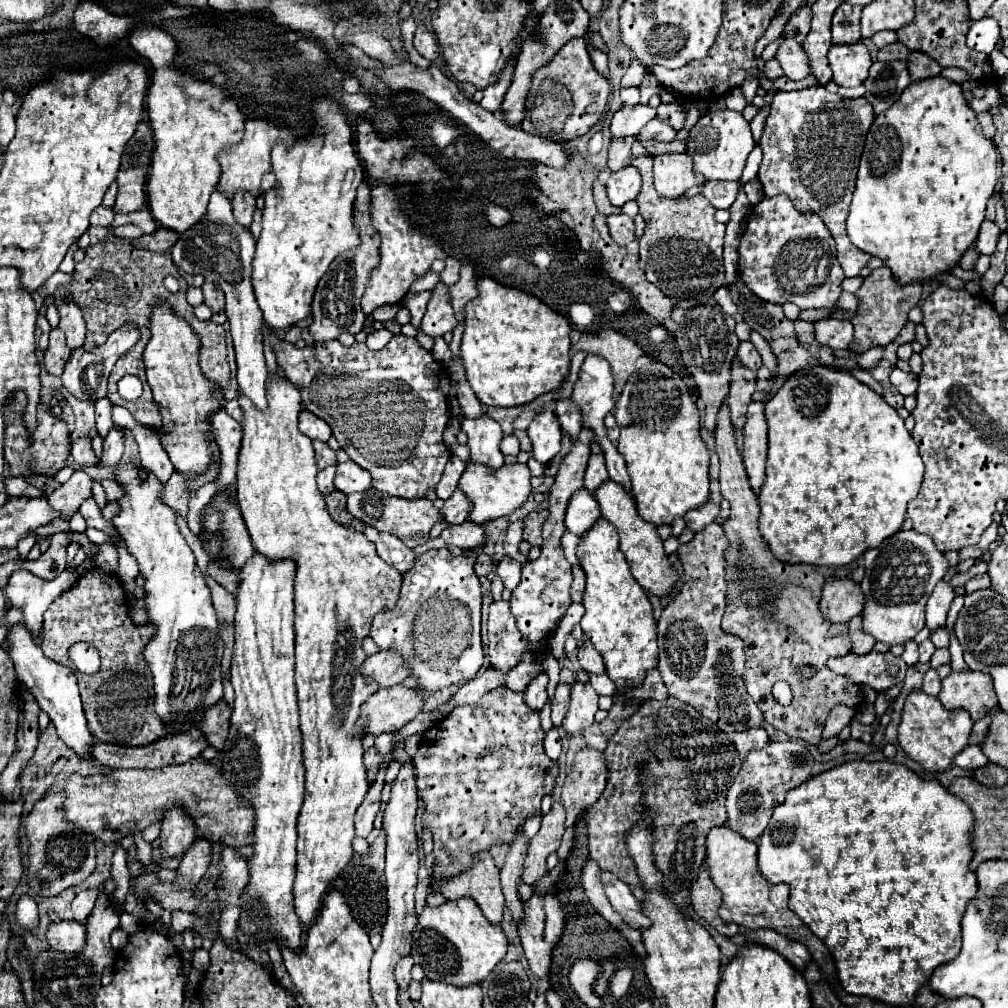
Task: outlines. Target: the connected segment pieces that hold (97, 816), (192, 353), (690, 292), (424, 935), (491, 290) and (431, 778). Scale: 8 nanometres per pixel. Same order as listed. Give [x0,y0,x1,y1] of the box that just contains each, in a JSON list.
[[62,758,254,846],[144,304,222,478],[630,156,726,298],[412,898,508,986],[460,278,570,406],[414,686,558,892]]

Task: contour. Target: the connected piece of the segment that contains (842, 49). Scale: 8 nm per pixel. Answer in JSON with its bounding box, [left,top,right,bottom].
[828,42,872,86]

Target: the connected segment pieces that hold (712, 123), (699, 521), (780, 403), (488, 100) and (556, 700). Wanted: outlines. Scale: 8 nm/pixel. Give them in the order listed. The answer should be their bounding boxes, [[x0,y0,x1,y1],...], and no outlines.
[[686,110,754,180],[684,502,720,532],[760,366,924,568],[480,58,516,112],[552,684,572,728]]

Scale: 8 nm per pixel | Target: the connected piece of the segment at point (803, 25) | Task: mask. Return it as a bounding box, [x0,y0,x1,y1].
[784,6,812,42]

